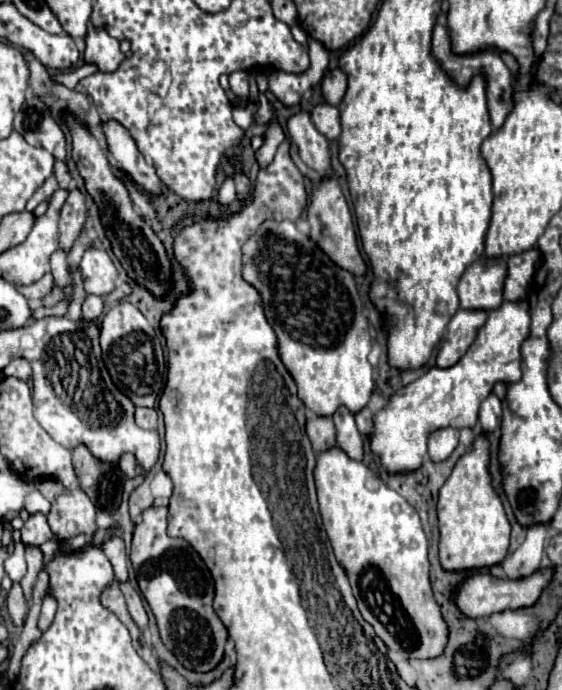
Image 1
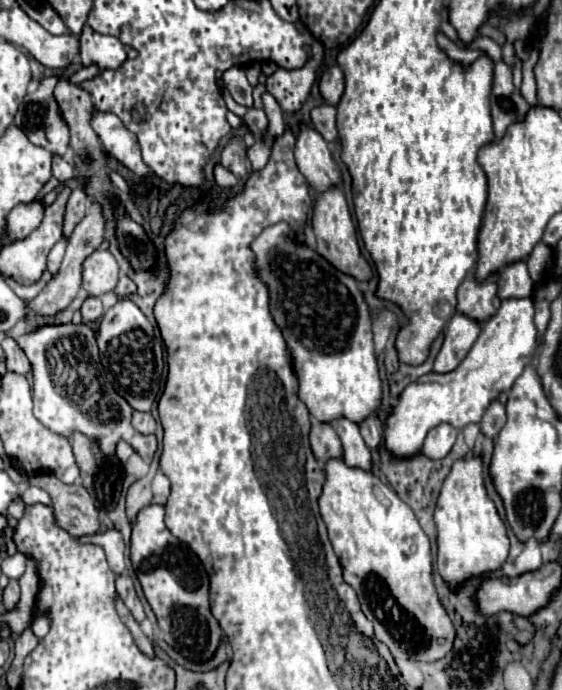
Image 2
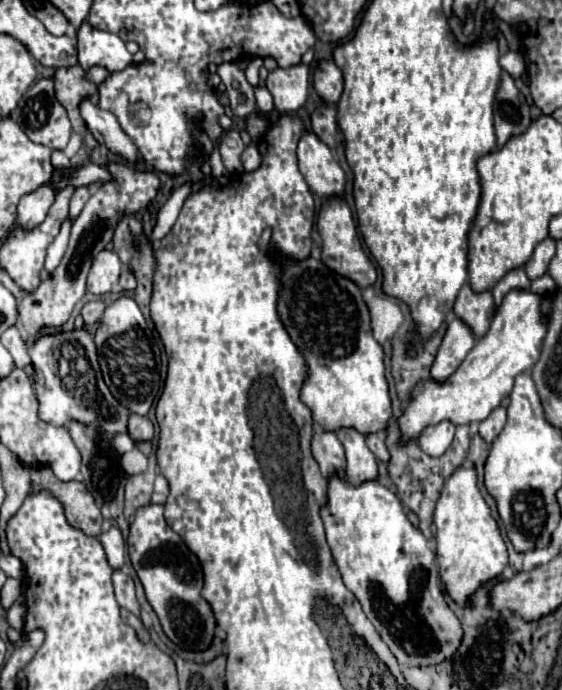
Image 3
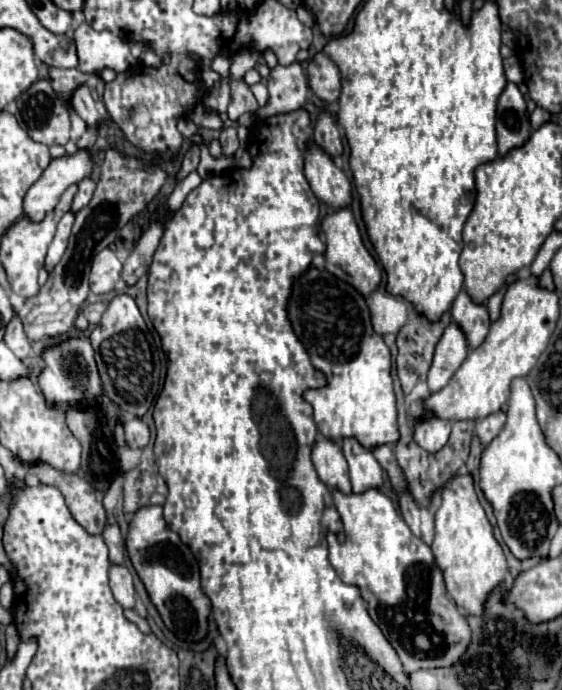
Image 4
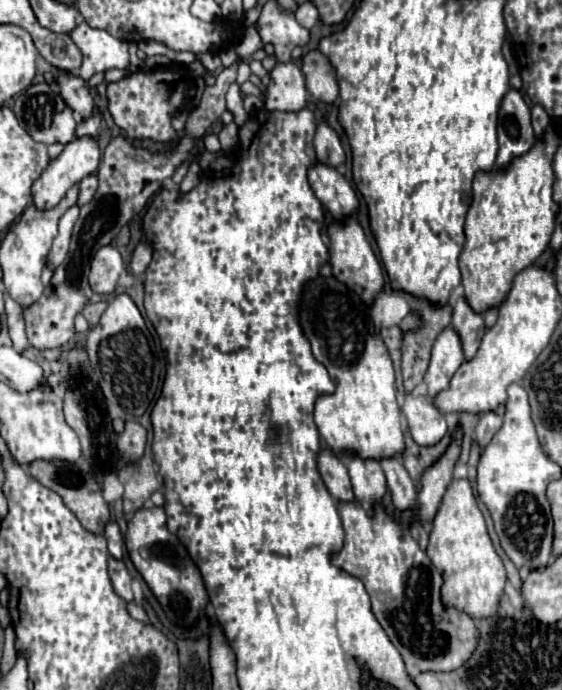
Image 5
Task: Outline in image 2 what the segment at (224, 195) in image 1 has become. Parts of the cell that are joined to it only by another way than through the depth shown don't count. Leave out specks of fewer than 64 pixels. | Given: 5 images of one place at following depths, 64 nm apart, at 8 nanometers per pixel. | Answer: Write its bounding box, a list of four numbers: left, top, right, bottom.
[214,164,238,188]

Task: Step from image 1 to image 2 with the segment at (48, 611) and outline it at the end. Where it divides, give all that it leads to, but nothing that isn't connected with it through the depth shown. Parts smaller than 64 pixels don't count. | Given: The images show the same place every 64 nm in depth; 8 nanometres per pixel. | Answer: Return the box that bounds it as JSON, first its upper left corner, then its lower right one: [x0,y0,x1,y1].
[32,616,48,640]

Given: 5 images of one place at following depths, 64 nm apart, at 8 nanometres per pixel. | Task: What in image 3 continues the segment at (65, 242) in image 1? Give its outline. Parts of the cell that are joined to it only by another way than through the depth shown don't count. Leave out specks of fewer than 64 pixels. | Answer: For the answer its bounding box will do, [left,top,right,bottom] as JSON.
[70,186,90,220]

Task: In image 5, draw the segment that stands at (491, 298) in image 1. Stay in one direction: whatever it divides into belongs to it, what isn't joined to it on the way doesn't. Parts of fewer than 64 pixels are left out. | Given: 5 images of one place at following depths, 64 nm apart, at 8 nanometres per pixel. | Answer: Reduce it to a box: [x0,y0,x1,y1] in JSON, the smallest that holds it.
[454,298,484,360]

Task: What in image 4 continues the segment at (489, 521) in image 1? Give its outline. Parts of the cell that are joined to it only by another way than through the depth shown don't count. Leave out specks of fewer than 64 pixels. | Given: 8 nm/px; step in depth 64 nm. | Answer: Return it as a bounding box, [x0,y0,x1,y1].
[430,476,506,616]

